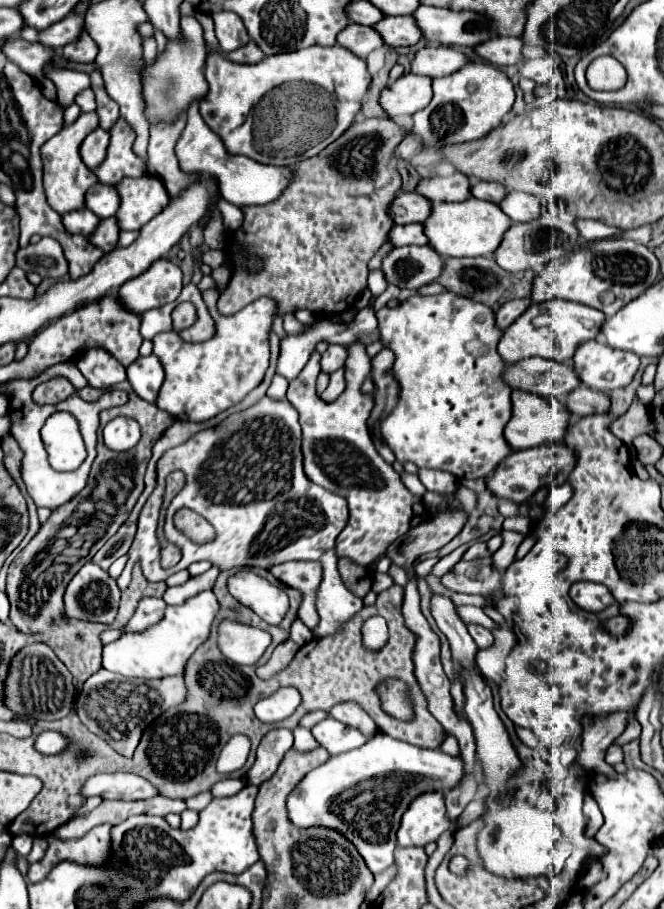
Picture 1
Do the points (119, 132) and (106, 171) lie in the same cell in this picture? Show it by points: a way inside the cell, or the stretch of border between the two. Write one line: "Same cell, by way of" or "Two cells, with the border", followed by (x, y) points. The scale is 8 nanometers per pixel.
Same cell, by way of (112, 152)

